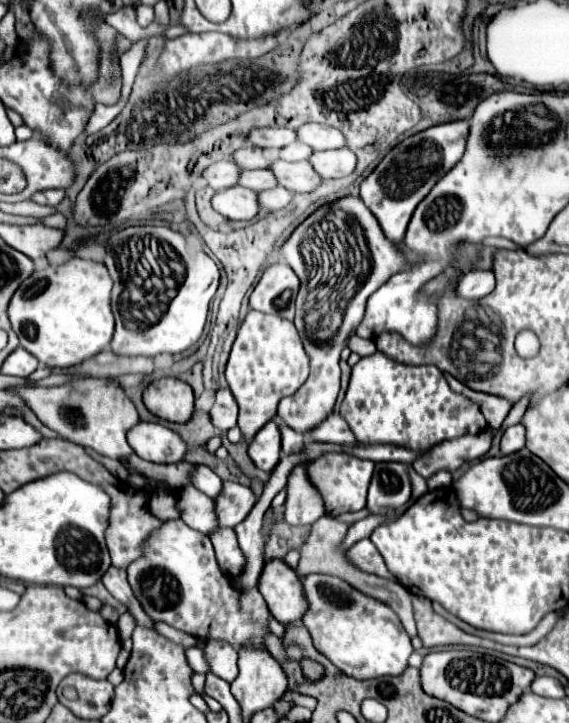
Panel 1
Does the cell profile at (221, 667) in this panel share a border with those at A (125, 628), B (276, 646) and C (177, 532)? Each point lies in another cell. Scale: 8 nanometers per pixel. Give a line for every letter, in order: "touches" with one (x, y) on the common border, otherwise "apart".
A: apart
B: apart
C: touches (220, 641)

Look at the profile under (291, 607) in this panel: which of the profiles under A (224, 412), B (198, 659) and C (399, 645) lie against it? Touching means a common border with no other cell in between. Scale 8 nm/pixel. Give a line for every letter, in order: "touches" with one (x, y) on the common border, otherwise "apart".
A: apart
B: apart
C: touches (306, 599)

